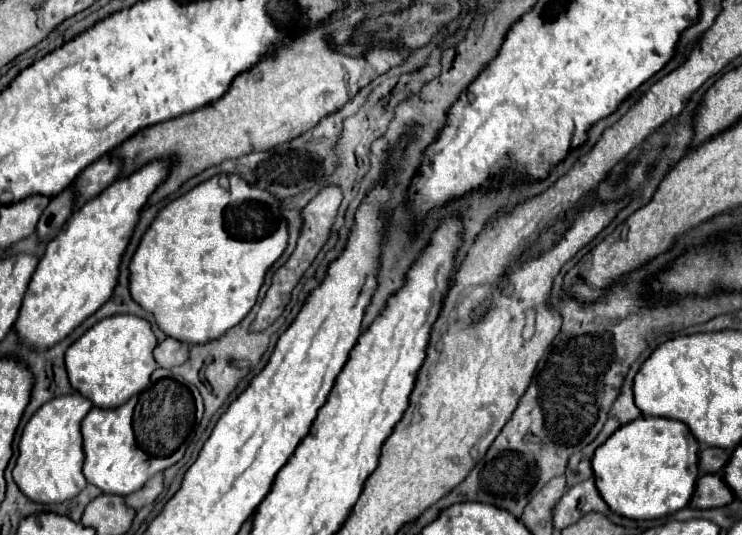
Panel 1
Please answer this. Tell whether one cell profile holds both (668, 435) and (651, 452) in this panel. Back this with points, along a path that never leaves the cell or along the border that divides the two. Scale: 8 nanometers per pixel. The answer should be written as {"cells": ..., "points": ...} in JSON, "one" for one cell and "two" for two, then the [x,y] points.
{"cells":"one","points":[[654,452]]}

